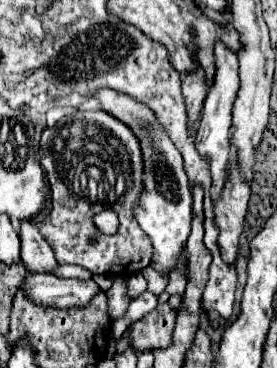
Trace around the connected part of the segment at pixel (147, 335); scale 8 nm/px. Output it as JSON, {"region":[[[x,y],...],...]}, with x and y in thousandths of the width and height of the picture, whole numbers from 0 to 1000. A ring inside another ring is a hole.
{"region":[[[570,826],[520,864],[484,875],[469,924],[491,918],[491,957],[549,951],[549,946],[606,946],[621,935],[621,891],[635,870],[635,842],[606,826]]]}

